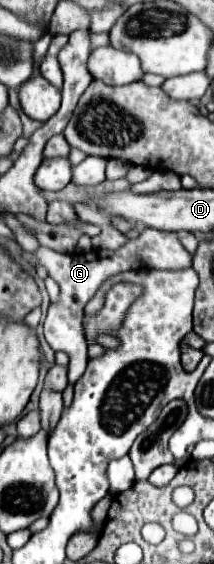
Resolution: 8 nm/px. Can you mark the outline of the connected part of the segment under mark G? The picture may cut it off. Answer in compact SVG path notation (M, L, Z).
M145 229L137 239L127 241L117 251L93 249L87 253L57 253L49 247L39 247L37 253L25 253L25 261L31 267L45 267L47 275L53 277L61 289L59 301L49 305L45 317L45 339L53 351L69 355L69 383L75 385L87 367L87 339L85 339L85 317L83 307L95 295L99 285L115 273L131 269L185 269L191 265L191 255L181 245L177 233L165 233L157 229Z

